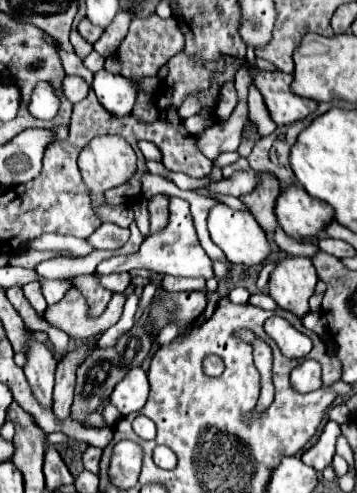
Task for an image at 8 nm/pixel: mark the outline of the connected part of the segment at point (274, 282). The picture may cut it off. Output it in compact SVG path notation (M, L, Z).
M287 256L277 262L269 276L269 296L279 308L289 310L297 316L309 312L309 298L317 284L315 266L305 256Z

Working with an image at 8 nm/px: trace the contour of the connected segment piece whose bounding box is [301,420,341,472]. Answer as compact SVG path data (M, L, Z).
M329 420L325 424L325 428L323 428L319 440L317 440L317 444L311 446L307 452L303 452L301 460L305 464L309 464L311 468L315 468L317 472L321 472L323 468L327 468L331 464L333 456L335 456L335 440L337 440L339 432L341 432L339 430L339 424Z

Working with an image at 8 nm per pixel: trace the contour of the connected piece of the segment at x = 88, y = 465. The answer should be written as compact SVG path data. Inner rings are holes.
M89 446L89 448L85 450L85 454L83 454L83 466L85 466L85 470L89 470L89 472L93 472L93 474L99 474L101 454L103 454L103 450Z

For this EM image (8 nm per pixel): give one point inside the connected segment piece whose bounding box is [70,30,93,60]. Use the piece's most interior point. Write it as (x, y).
(82, 48)

